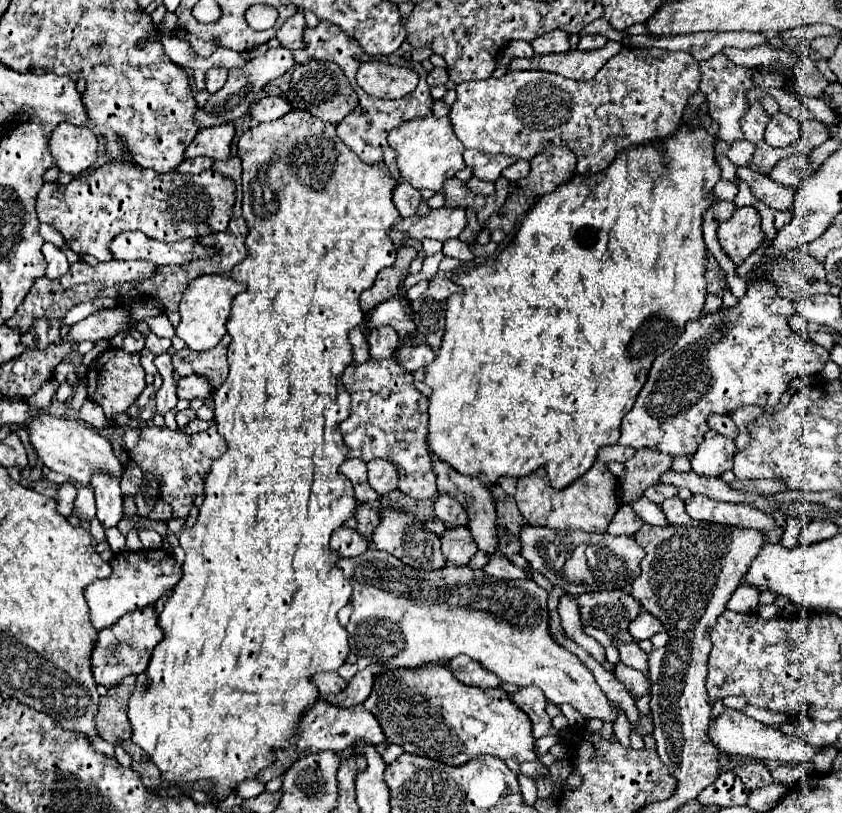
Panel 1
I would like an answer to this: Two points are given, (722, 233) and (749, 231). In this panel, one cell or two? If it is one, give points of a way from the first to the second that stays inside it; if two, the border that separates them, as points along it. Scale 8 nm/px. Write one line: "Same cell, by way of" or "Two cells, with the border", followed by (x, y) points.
Same cell, by way of (749, 230)

